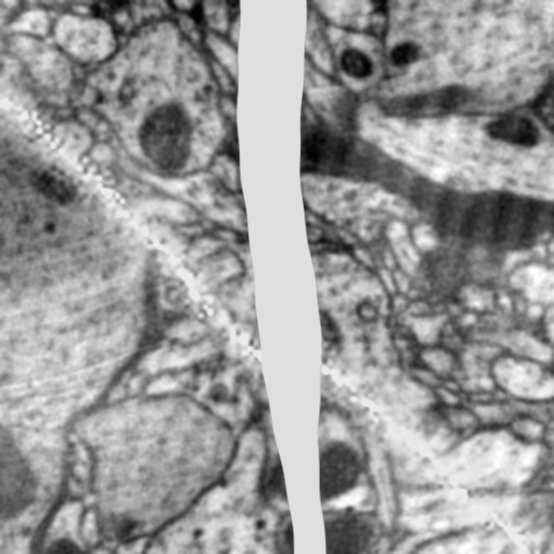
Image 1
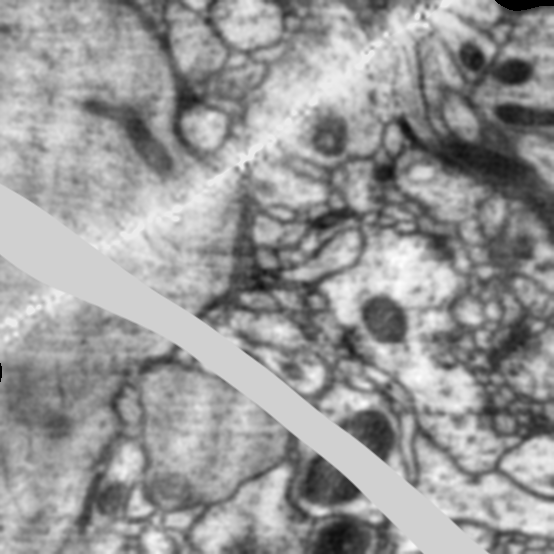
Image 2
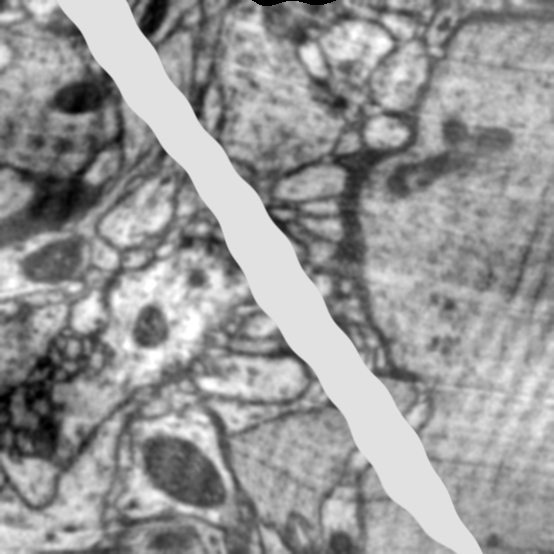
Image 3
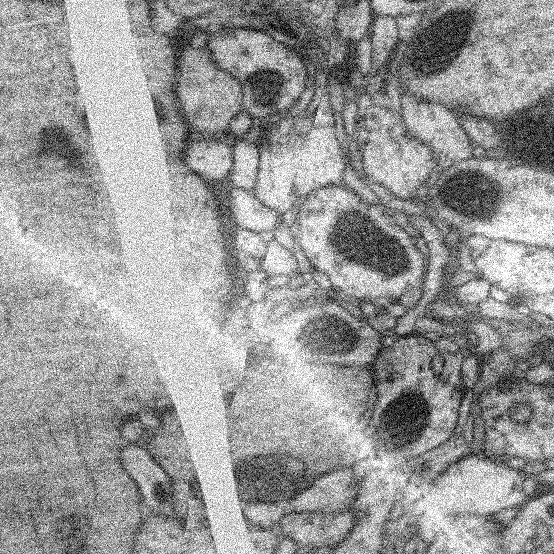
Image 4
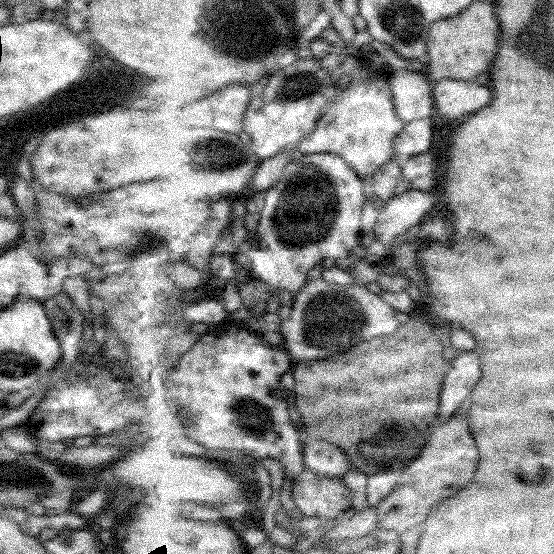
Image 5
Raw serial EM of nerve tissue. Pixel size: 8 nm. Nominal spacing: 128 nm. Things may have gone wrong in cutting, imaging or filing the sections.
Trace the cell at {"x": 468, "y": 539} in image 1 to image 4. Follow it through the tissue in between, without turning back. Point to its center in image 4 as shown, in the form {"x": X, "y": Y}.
{"x": 475, "y": 484}

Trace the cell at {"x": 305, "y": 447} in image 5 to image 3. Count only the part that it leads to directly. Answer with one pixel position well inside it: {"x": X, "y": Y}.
{"x": 273, "y": 549}

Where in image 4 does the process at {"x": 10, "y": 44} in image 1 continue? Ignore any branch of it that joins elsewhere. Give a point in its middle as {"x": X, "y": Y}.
{"x": 212, "y": 99}

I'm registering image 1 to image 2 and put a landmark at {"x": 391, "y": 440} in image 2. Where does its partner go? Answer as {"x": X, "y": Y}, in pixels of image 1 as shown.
{"x": 358, "y": 462}

